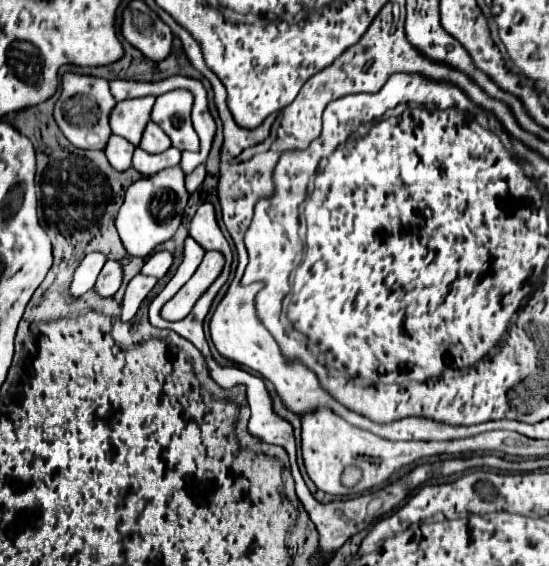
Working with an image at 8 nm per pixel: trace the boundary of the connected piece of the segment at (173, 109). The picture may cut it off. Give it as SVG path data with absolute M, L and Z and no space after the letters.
M173 90L157 98L151 120L159 124L179 150L197 150L199 138L191 126L193 96L187 90Z

